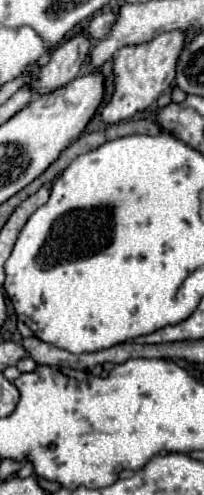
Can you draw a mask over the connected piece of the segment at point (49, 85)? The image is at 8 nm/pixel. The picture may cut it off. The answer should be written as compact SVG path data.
M78 32L68 42L60 44L52 52L52 60L40 68L40 78L32 82L32 86L36 86L36 92L44 94L56 90L58 86L64 86L72 78L76 78L88 52L90 52L90 40L84 32Z

